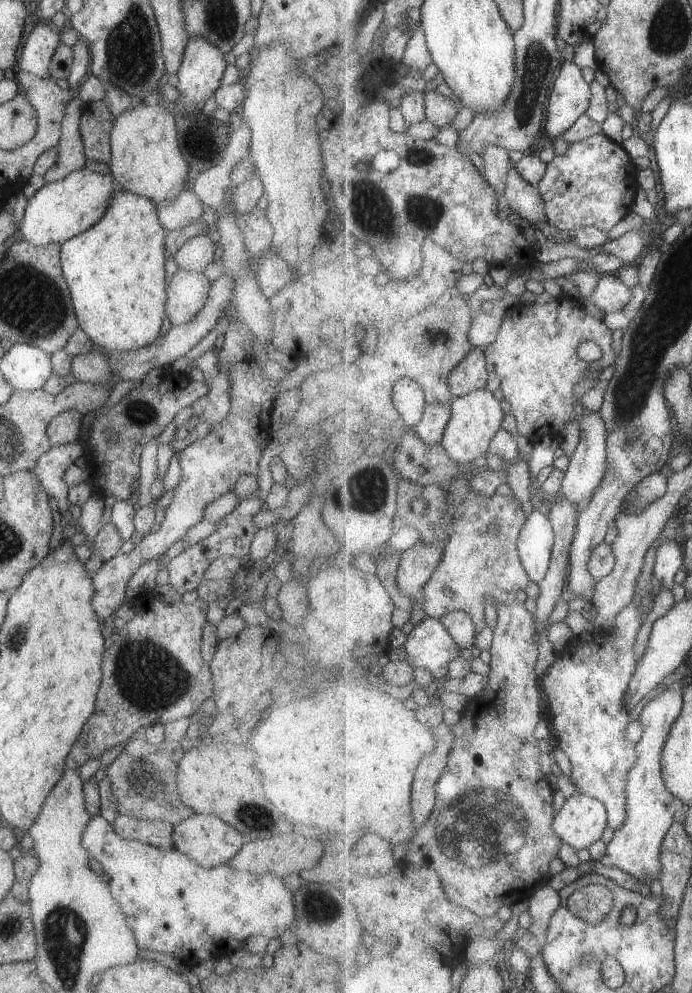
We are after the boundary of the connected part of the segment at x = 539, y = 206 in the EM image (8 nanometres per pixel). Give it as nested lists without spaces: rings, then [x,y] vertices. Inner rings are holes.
[[[512,163],[508,184],[504,197],[520,217],[528,220],[531,224],[544,226],[551,224],[546,212],[546,200],[542,195],[541,188],[538,185],[531,184],[520,172],[518,172],[518,163]]]

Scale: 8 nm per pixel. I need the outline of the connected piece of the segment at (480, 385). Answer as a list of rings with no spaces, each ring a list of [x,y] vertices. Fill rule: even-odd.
[[[474,347],[470,355],[462,360],[462,364],[458,364],[458,367],[454,368],[453,376],[450,376],[449,382],[450,388],[453,390],[453,397],[457,399],[485,389],[491,372],[487,350]]]

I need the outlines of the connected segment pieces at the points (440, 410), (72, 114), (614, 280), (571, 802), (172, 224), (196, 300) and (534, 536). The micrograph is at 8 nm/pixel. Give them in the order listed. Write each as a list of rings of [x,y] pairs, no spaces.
[[[450,403],[428,404],[424,419],[414,427],[414,432],[418,432],[418,436],[422,436],[422,440],[428,444],[440,444],[444,441],[446,428],[453,416],[453,406]]]
[[[73,98],[68,104],[62,120],[60,141],[56,144],[58,157],[54,167],[44,174],[46,183],[54,183],[66,178],[70,172],[86,167],[86,157],[80,135],[80,118],[87,104],[80,98]]]
[[[618,274],[601,275],[598,286],[590,295],[598,308],[606,313],[621,312],[634,298],[634,292],[629,285],[624,284]]]
[[[577,791],[557,813],[553,828],[576,850],[590,849],[604,838],[609,827],[609,809],[594,796]]]
[[[190,186],[183,189],[172,202],[155,205],[158,219],[167,232],[185,228],[203,216],[203,203]]]
[[[180,267],[167,284],[166,316],[170,319],[170,322],[182,324],[193,320],[205,306],[210,288],[210,280],[204,272],[187,271]]]
[[[534,510],[520,534],[520,558],[537,584],[550,572],[553,551],[556,545],[556,532],[548,514]]]

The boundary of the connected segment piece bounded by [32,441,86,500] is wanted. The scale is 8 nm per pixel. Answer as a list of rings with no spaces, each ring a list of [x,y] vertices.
[[[77,441],[72,444],[53,446],[36,460],[32,474],[36,476],[46,496],[58,500],[66,498],[69,488],[64,482],[64,472],[83,455],[86,455],[83,444]]]

